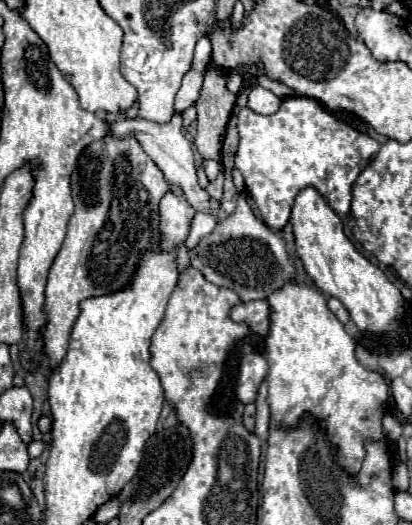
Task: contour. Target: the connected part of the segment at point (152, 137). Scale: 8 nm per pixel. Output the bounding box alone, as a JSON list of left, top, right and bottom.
[124,114,220,216]

